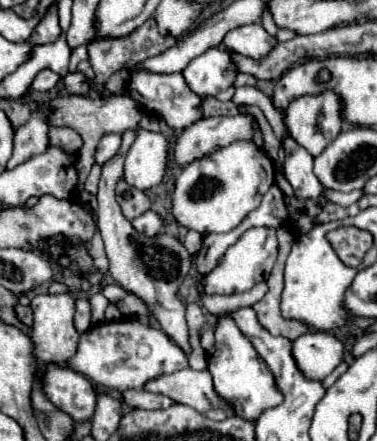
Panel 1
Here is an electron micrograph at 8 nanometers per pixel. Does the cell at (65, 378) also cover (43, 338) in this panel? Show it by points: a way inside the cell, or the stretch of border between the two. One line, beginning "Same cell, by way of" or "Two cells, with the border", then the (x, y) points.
Two cells, with the border (38, 378), (43, 374), (43, 371), (45, 371), (45, 367), (47, 365), (50, 365), (50, 362), (56, 362), (57, 365), (66, 366)

